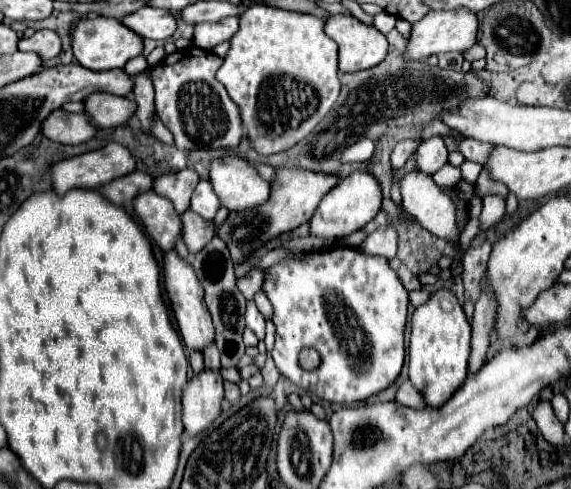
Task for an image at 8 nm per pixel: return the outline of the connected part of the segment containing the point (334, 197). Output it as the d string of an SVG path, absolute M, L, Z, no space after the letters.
M353 172L343 178L329 194L321 200L317 212L311 218L311 234L321 238L345 238L355 230L361 230L367 222L371 222L381 210L381 186L379 180L371 172Z

